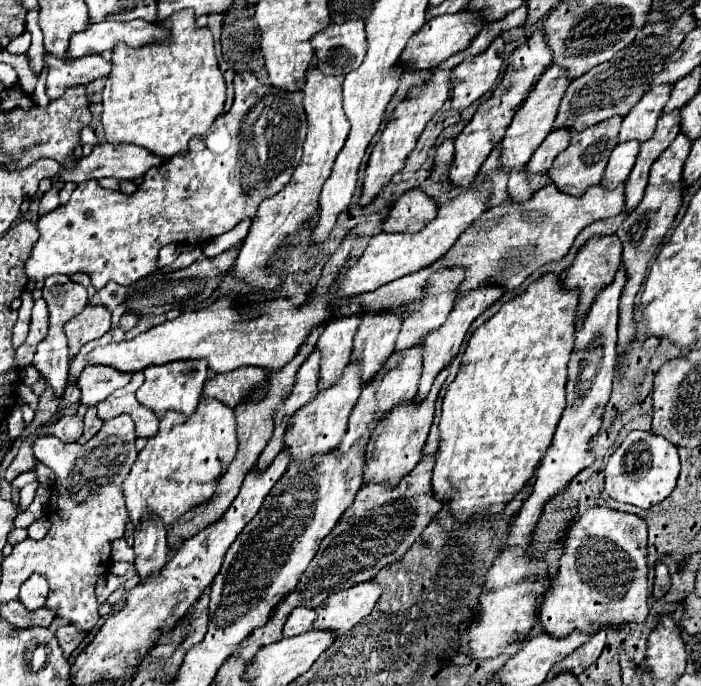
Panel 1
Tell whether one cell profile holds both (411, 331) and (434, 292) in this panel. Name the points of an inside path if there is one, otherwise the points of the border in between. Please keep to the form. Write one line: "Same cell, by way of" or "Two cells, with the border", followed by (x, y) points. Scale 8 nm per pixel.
Same cell, by way of (427, 315)

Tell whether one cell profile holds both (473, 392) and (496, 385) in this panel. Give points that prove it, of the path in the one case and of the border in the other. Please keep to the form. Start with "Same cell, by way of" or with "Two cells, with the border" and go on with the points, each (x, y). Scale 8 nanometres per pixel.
Same cell, by way of (484, 382)

